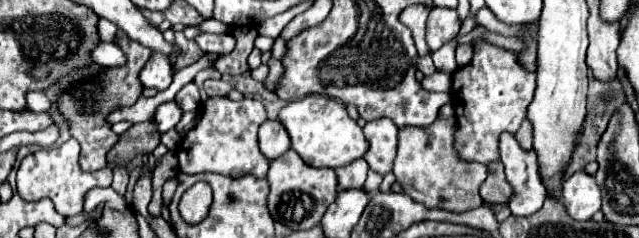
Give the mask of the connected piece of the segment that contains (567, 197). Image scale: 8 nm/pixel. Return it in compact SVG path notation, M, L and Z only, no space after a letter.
M575 172L569 180L563 182L561 190L563 206L573 220L591 220L591 216L601 210L601 192L597 182L587 172Z

